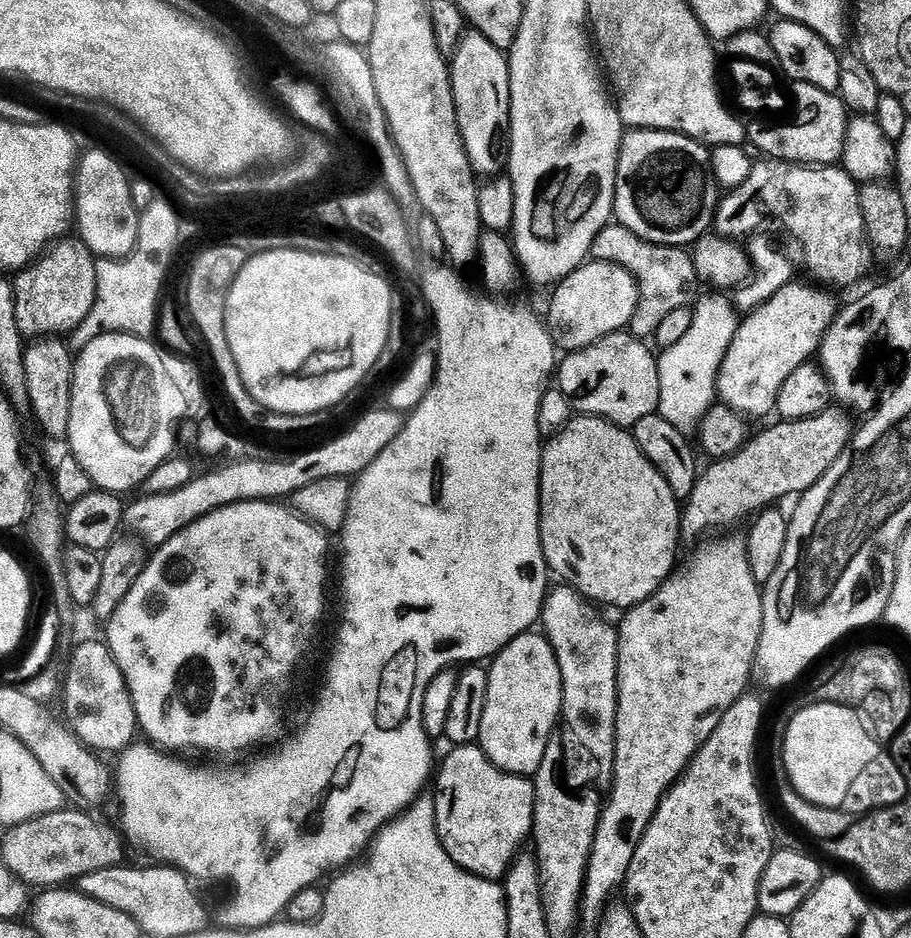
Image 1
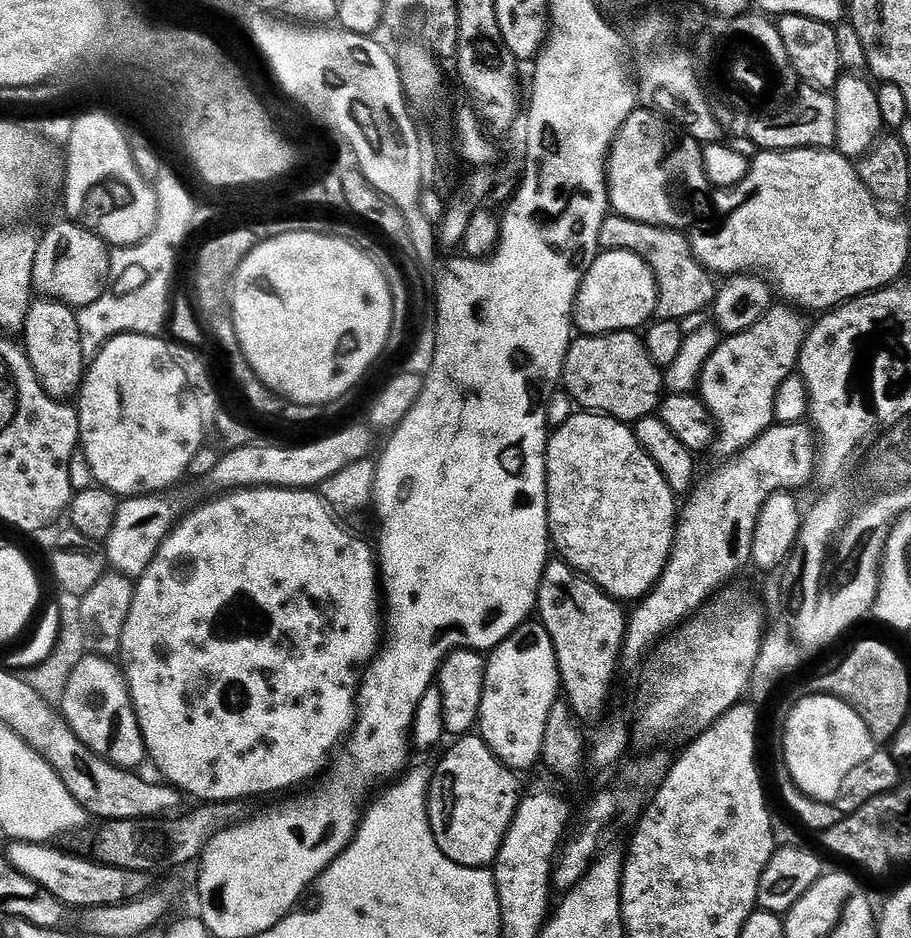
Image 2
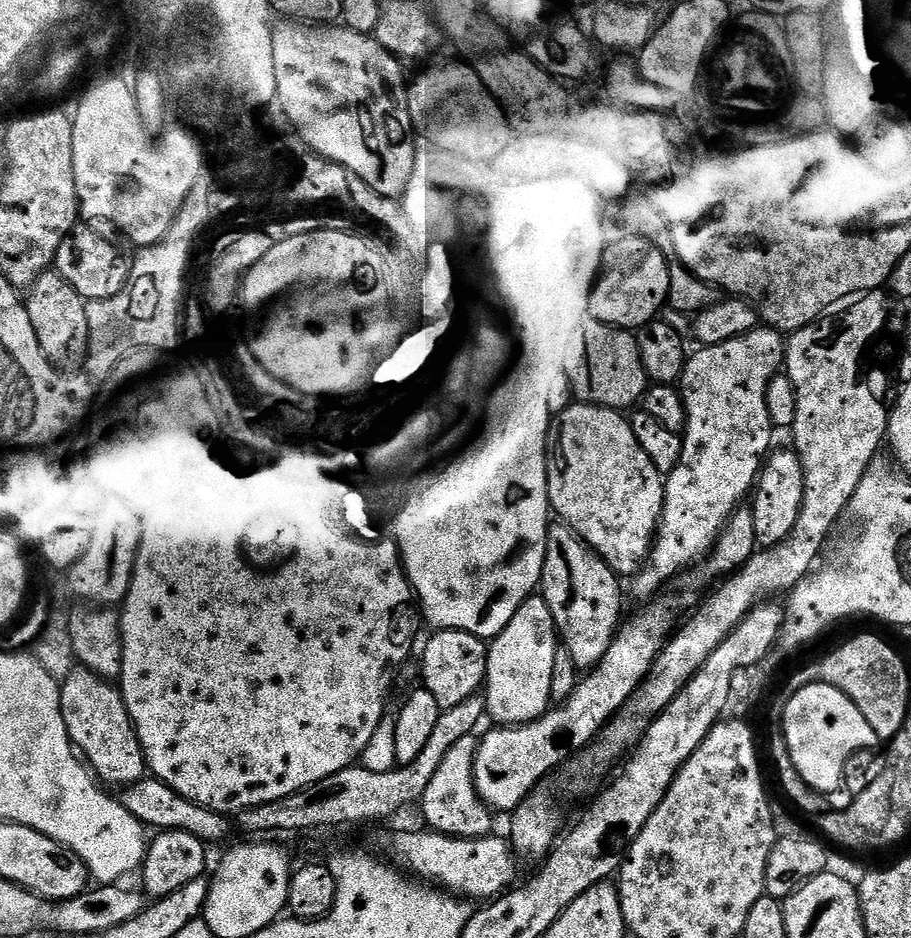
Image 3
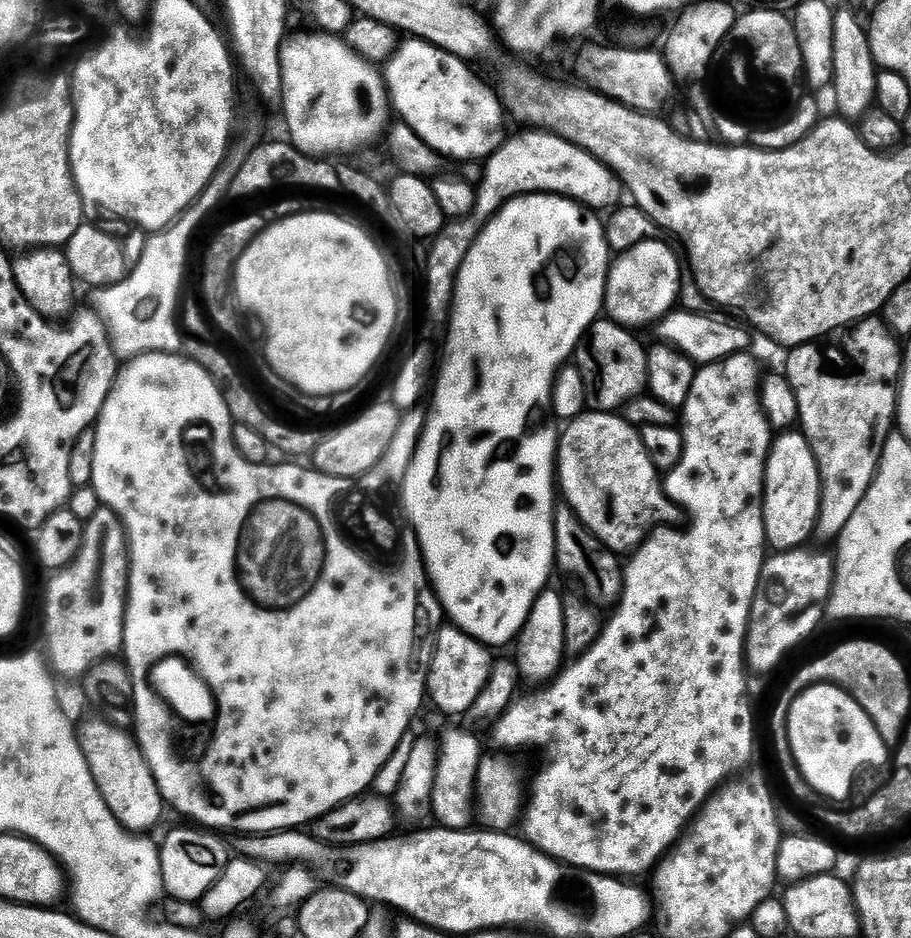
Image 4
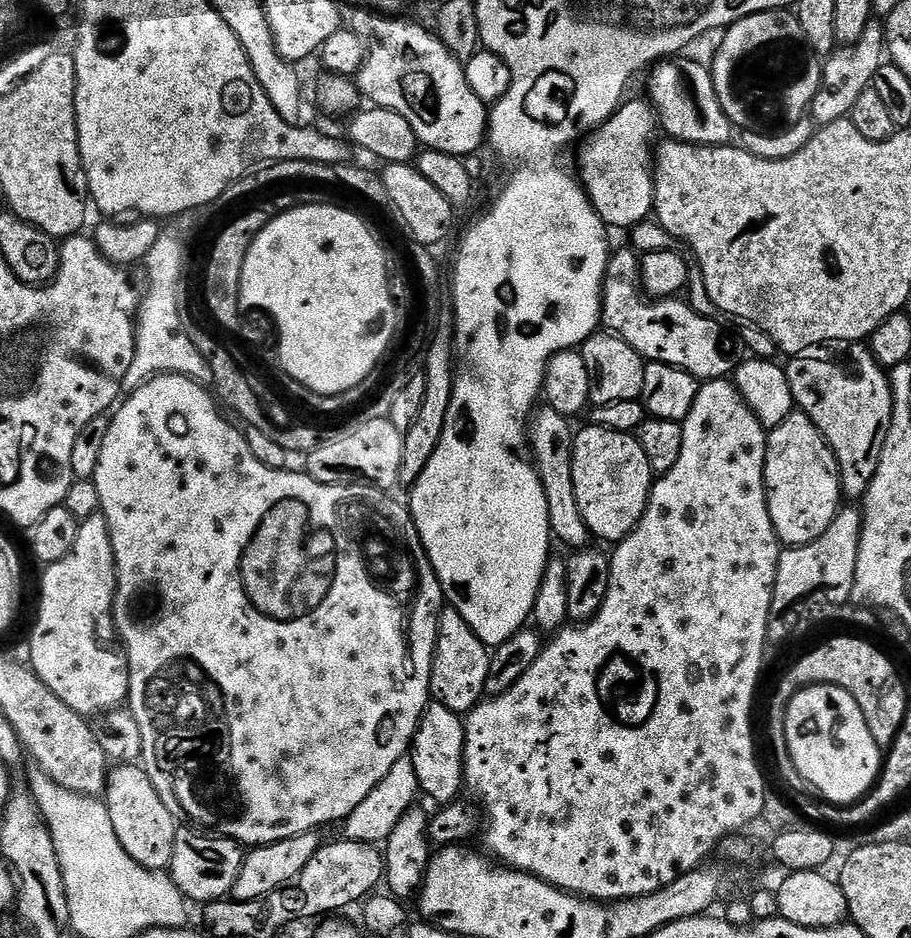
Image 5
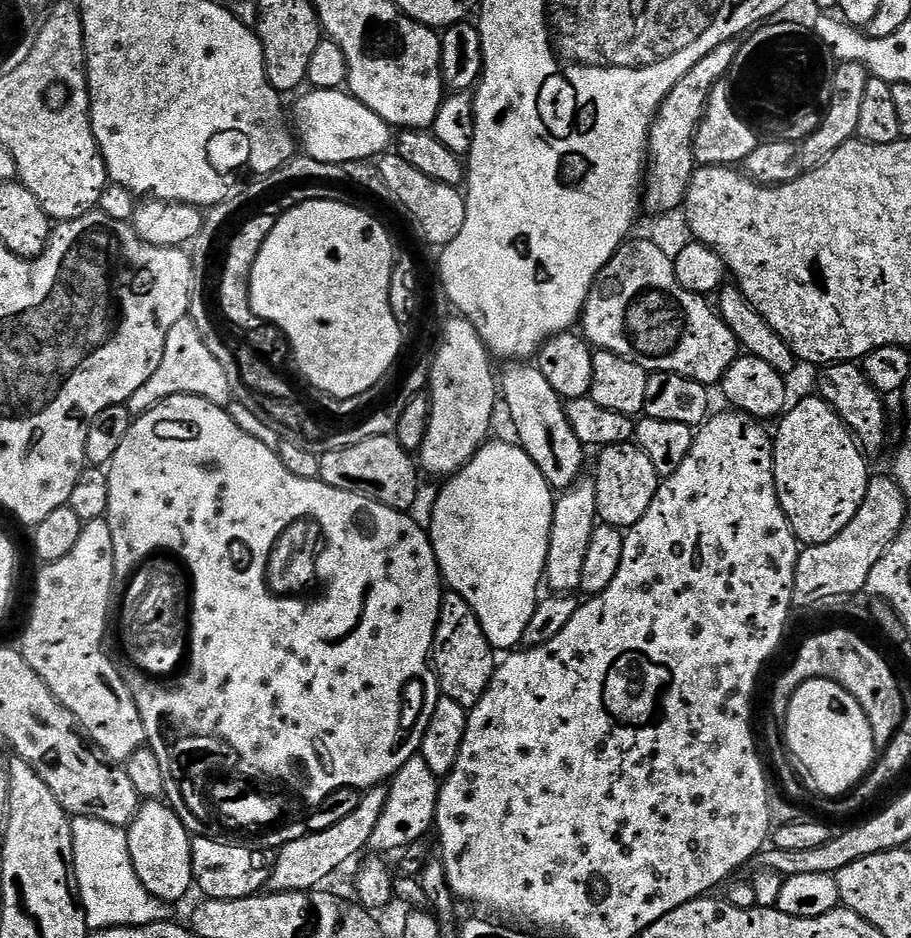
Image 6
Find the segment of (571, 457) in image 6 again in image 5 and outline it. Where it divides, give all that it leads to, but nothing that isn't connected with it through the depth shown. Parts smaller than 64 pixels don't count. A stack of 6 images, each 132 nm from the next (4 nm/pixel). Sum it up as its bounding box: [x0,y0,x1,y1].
[528,406,590,550]

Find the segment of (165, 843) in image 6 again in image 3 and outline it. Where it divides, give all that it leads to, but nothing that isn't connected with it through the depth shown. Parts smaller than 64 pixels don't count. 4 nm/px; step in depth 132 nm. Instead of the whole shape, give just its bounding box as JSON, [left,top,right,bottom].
[60,666,146,786]

